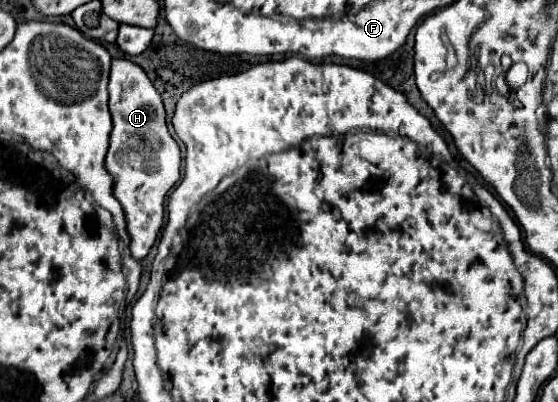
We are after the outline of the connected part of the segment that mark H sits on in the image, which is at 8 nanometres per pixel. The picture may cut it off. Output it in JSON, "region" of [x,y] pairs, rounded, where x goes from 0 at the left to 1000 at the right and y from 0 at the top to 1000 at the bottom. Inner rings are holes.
{"region":[[[203,147],[195,192],[195,276],[203,286],[192,425],[206,445],[206,490],[228,540],[235,634],[256,644],[281,595],[296,540],[296,485],[324,440],[324,376],[296,311],[296,271],[260,177],[228,152]]]}

